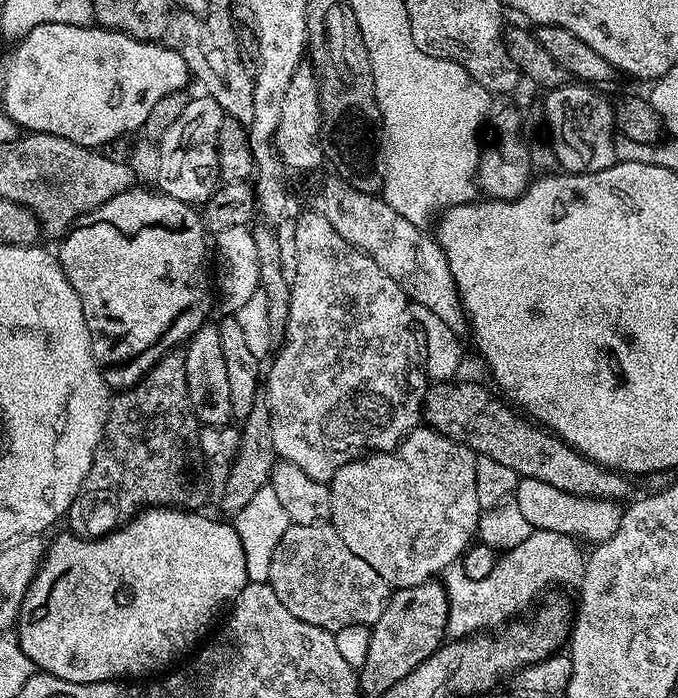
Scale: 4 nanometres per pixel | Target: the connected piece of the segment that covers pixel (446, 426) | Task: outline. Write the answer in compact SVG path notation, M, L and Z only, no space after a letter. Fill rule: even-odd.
M438 382L425 396L425 423L444 436L467 445L477 455L484 455L509 466L523 479L546 482L576 496L592 496L600 500L626 504L636 493L629 477L587 460L560 437L544 431L525 417L520 418L513 407L474 382Z

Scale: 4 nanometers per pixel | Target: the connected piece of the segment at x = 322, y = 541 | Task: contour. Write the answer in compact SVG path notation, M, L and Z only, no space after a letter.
M330 522L290 524L275 547L268 581L279 602L302 622L335 634L350 625L371 627L380 618L392 587L342 541Z

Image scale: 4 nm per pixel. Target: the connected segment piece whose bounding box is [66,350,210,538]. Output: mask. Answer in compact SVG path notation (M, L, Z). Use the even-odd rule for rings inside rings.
M170 351L135 386L117 391L111 397L106 426L96 447L92 465L84 485L68 508L67 531L73 536L95 538L124 527L138 510L150 507L203 509L203 504L208 500L210 485L206 461L200 449L201 427L188 397L183 351Z

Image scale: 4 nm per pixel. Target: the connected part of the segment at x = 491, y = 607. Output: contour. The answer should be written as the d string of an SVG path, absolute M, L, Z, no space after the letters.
M538 528L524 542L505 551L497 559L494 570L486 574L486 578L466 578L466 574L458 566L444 569L442 583L448 595L447 635L452 638L468 638L481 630L499 629L503 620L511 621L521 615L519 612L523 608L531 609L532 599L551 580L556 584L575 585L584 574L586 559L579 547L581 545L571 536Z

